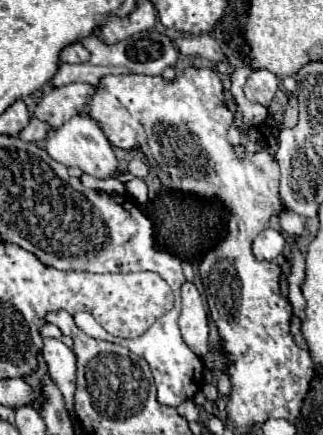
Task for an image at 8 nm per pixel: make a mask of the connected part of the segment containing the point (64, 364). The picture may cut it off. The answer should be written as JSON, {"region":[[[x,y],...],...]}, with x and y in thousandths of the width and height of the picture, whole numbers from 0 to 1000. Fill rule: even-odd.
{"region":[[[136,777],[130,823],[149,837],[149,860],[167,869],[167,878],[180,883],[180,892],[204,920],[211,947],[223,952],[223,938],[229,938],[223,910],[235,897],[235,883],[229,883],[229,851],[235,851],[229,809],[173,777]]]}

